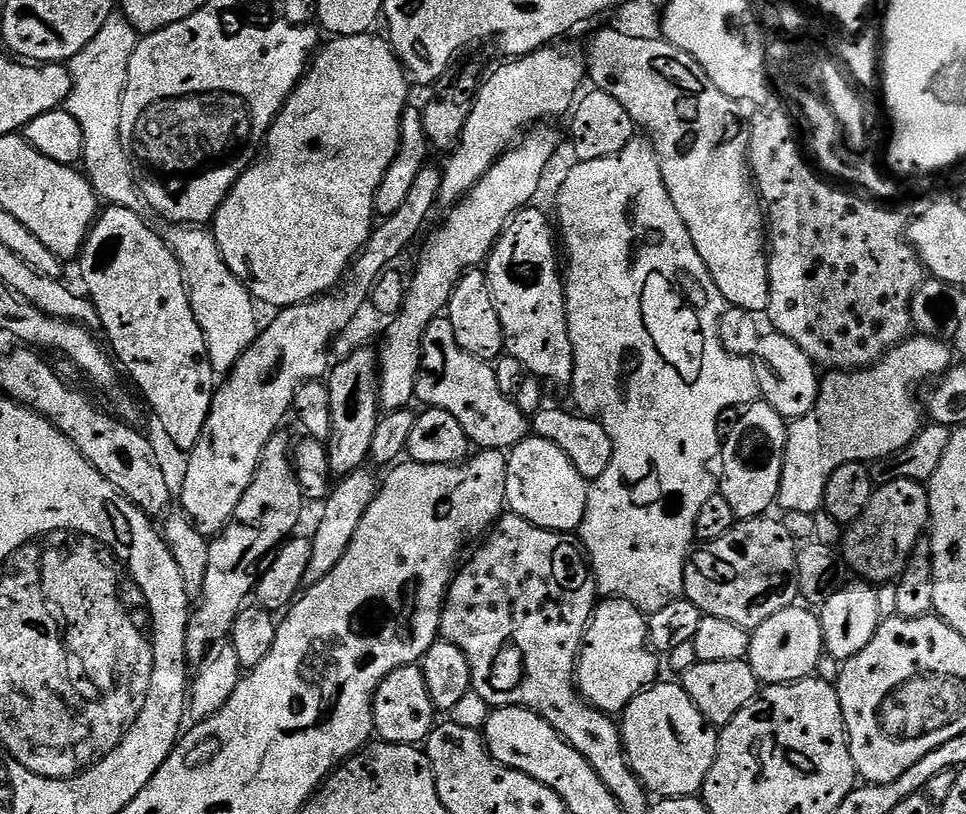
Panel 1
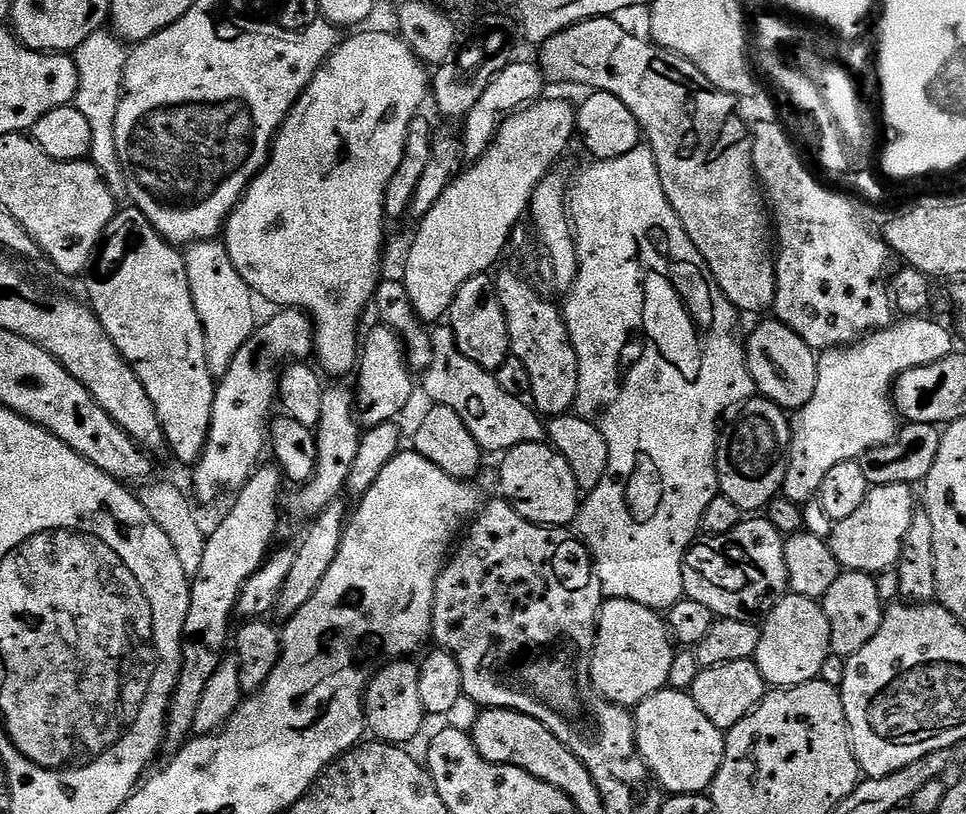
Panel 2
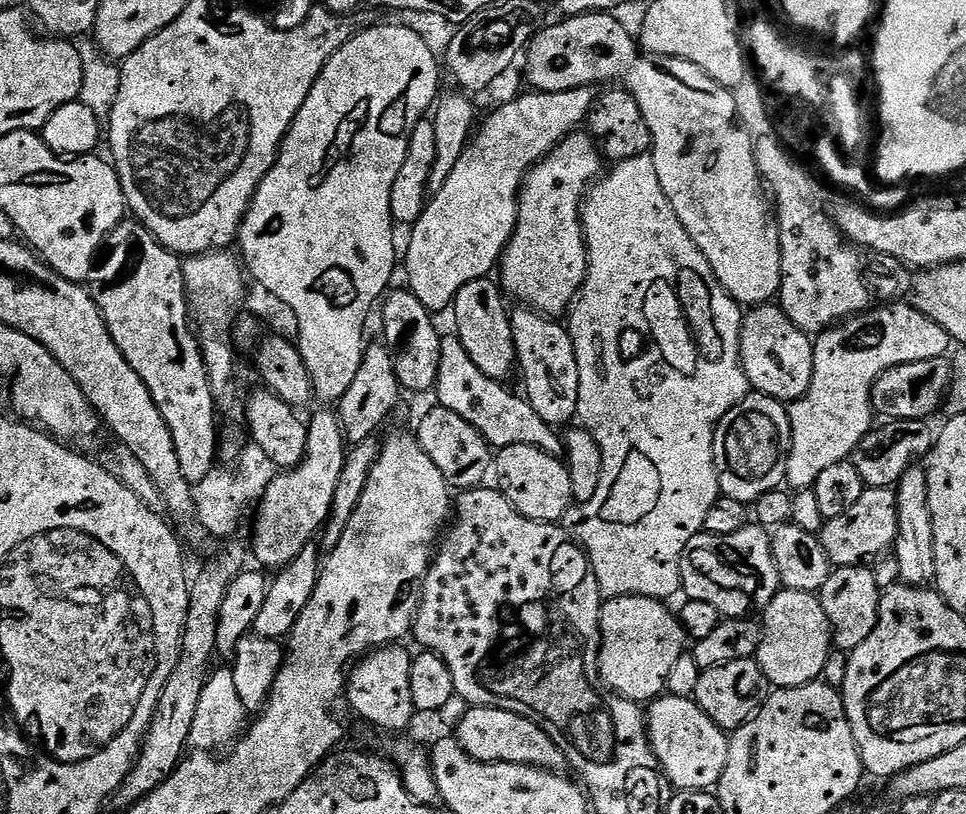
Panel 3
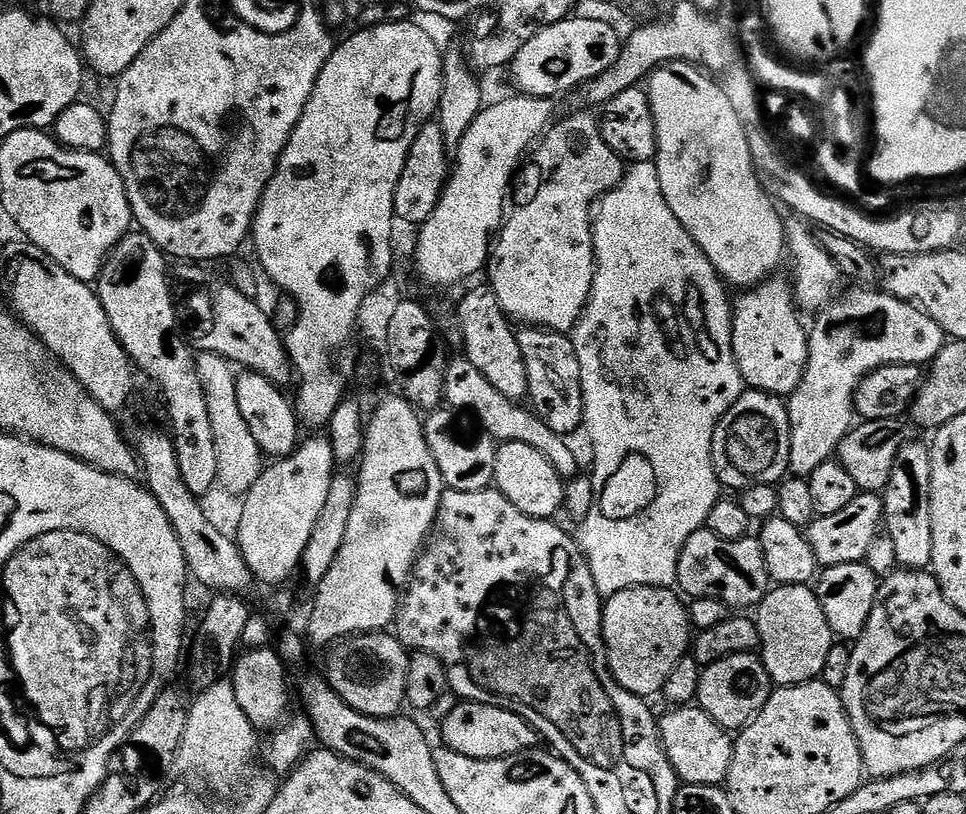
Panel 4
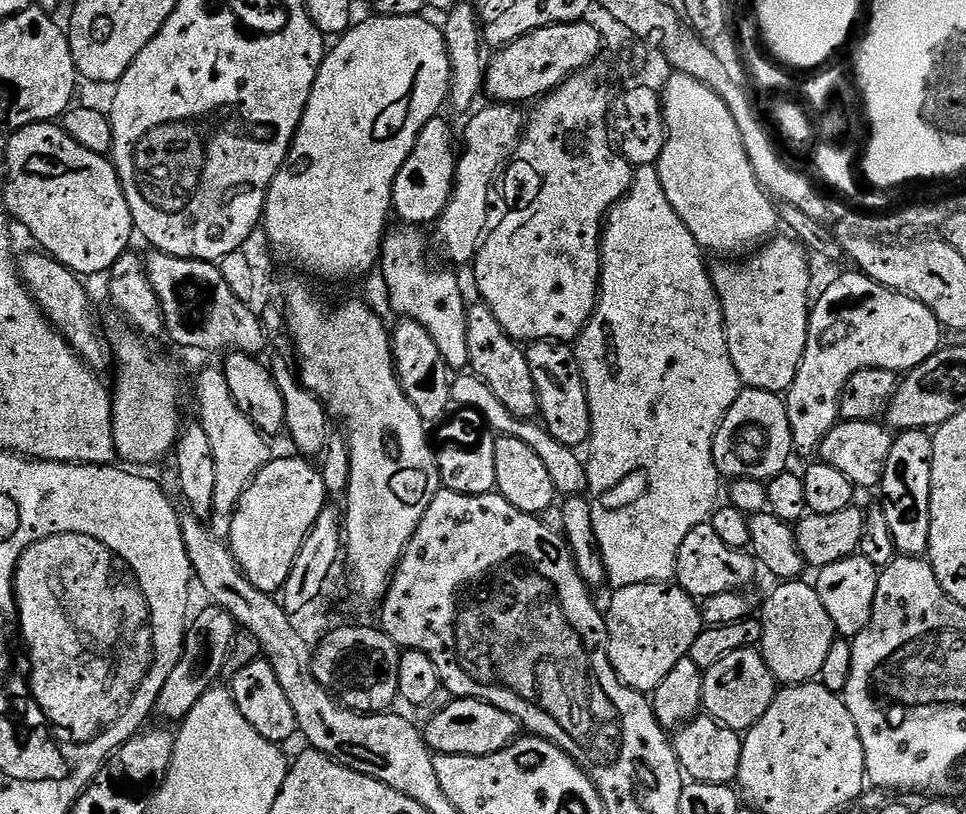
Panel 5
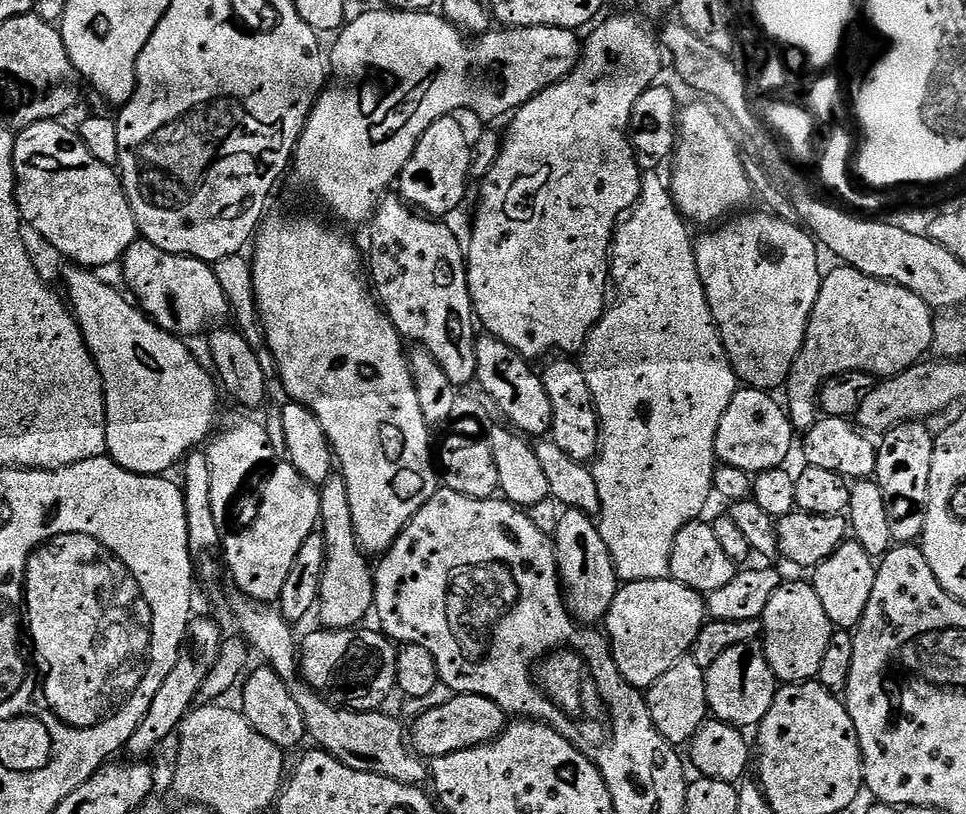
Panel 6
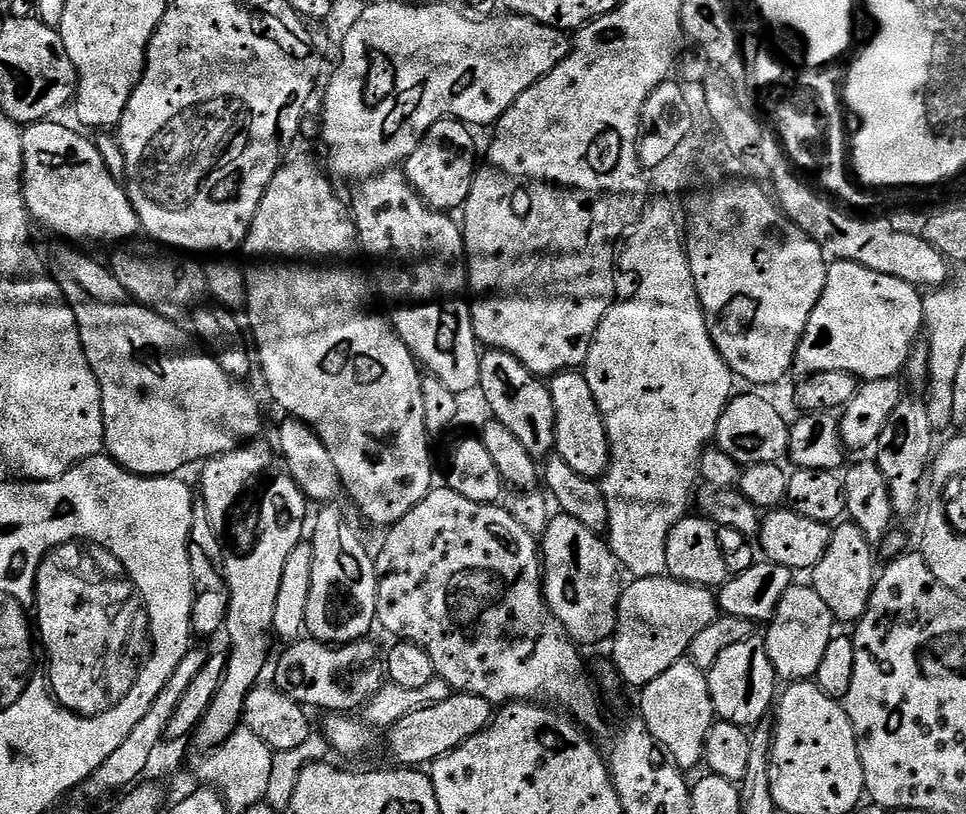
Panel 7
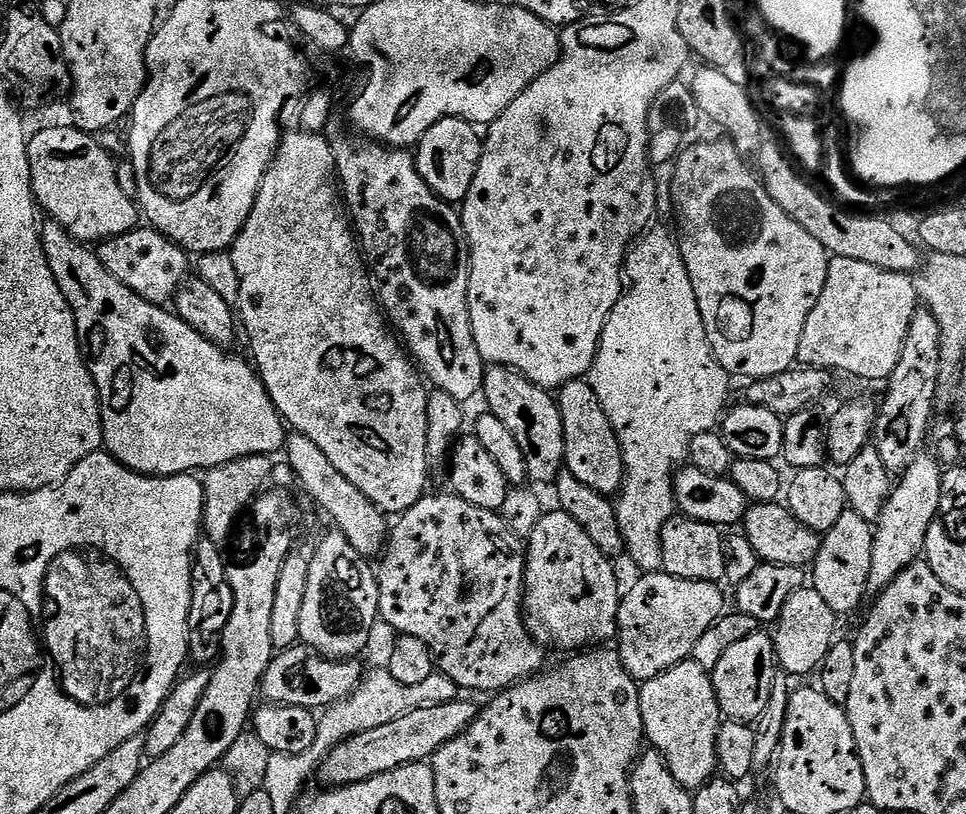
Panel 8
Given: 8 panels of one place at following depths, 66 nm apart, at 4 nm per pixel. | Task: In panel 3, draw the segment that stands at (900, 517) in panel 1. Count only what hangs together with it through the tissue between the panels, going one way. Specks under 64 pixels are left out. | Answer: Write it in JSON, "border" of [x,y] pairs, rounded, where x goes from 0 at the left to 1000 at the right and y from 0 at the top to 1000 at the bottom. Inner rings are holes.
{"border":[[[895,598],[892,612],[888,612],[888,618],[867,636],[854,639],[847,657],[862,694],[884,698],[906,689],[916,682],[928,667],[930,622],[927,603],[923,600]]]}

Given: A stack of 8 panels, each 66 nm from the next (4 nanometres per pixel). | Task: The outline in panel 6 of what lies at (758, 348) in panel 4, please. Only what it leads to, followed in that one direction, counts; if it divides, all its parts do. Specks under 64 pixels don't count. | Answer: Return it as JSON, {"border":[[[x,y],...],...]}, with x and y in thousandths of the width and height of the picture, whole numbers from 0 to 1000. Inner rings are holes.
{"border":[[[786,258],[776,265],[768,263],[738,279],[719,296],[720,326],[735,371],[739,396],[745,407],[754,443],[771,473],[803,479],[813,471],[832,424],[836,393],[849,360],[849,314],[847,301],[828,275],[810,271],[794,259]]]}

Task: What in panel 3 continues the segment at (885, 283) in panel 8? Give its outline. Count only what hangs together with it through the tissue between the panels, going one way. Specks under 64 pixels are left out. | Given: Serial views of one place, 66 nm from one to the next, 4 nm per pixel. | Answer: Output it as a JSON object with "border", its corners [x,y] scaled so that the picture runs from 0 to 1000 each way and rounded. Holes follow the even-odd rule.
{"border":[[[916,372],[907,377],[880,388],[844,414],[839,479],[829,491],[819,493],[816,501],[820,525],[820,547],[814,568],[817,601],[840,601],[851,577],[879,564],[892,538],[903,529],[903,475],[914,457],[938,445],[971,440],[982,431],[979,405],[943,372]]]}

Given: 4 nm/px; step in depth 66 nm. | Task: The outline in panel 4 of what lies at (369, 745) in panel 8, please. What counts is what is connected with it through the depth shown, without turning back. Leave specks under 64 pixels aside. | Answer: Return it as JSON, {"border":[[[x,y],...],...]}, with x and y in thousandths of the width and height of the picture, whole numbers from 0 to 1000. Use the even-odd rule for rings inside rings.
{"border":[[[474,862],[466,877],[454,891],[459,918],[470,921],[474,926],[482,926],[482,931],[496,934],[514,934],[531,929],[537,924],[546,924],[556,918],[555,898],[536,877],[528,872],[520,872],[506,865]]]}

